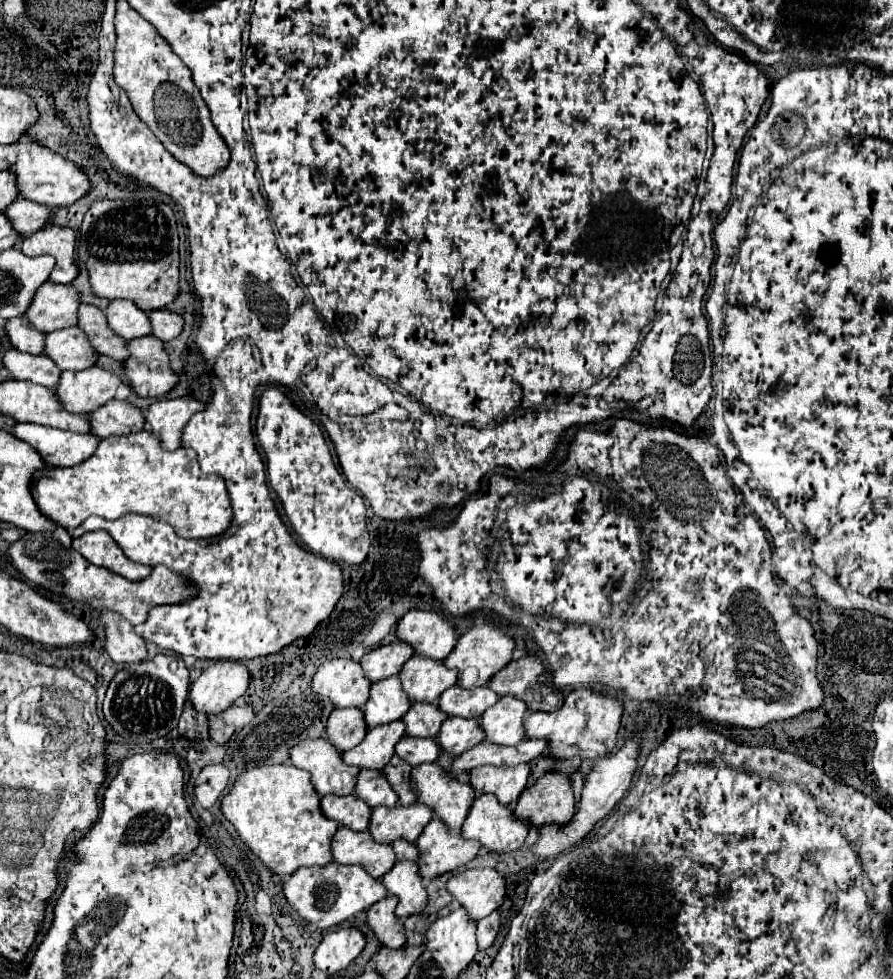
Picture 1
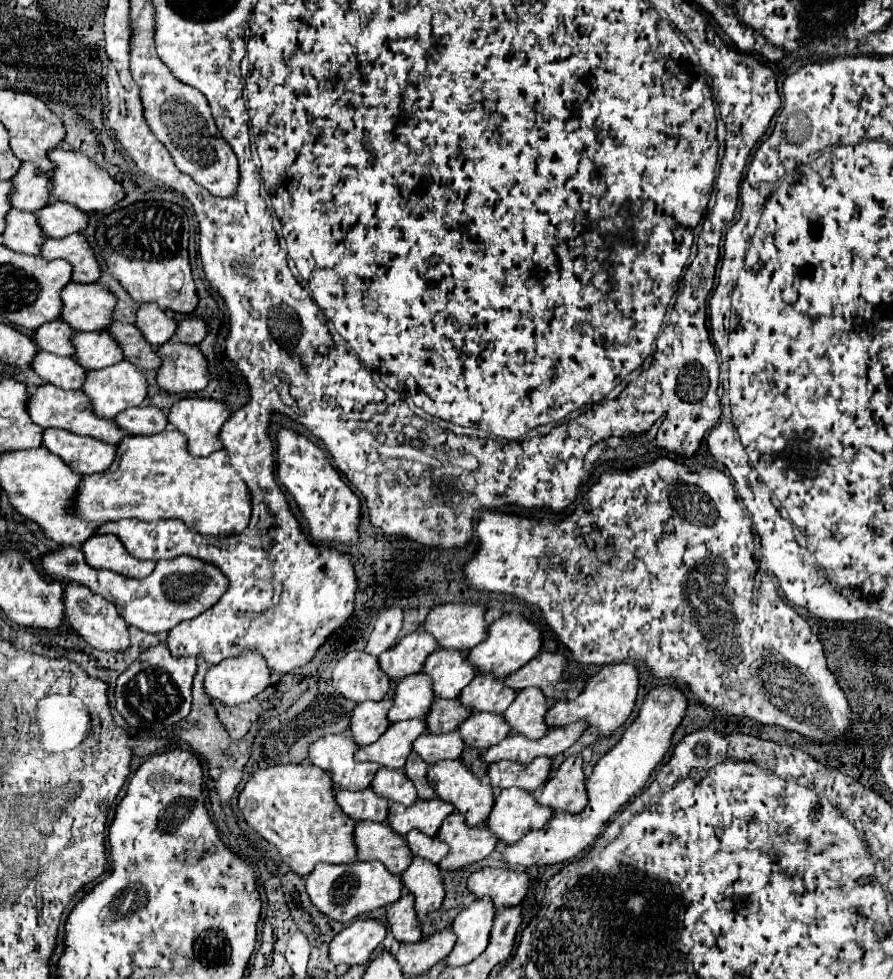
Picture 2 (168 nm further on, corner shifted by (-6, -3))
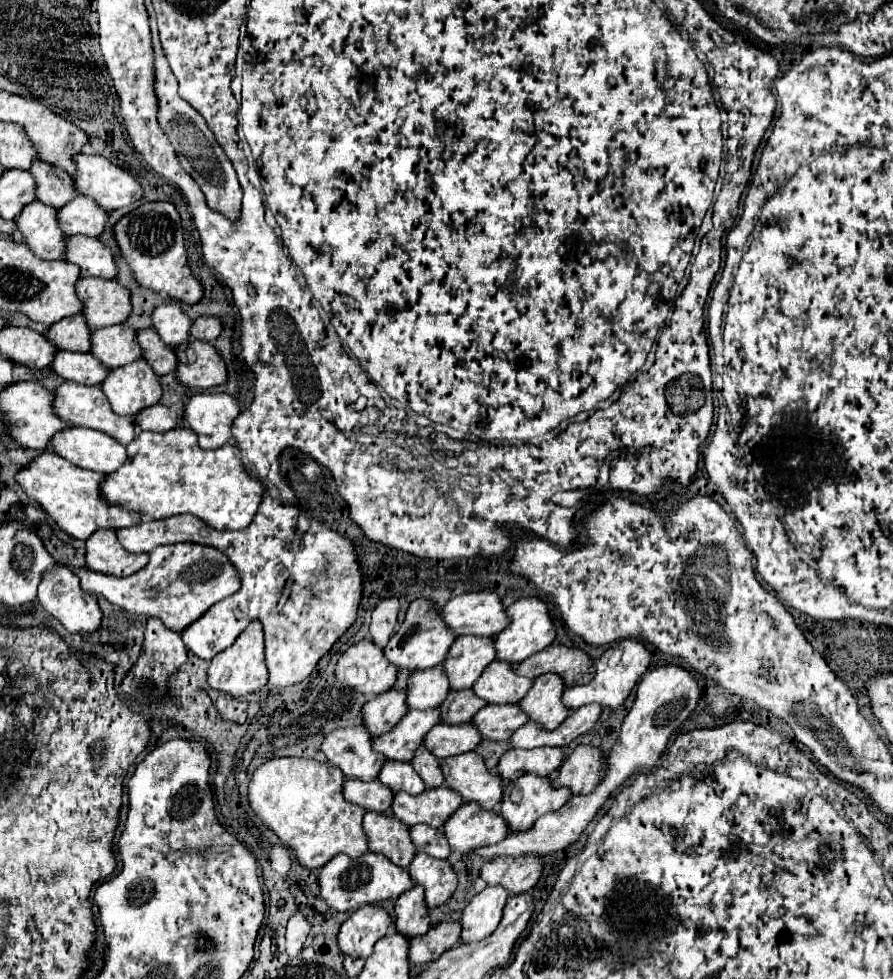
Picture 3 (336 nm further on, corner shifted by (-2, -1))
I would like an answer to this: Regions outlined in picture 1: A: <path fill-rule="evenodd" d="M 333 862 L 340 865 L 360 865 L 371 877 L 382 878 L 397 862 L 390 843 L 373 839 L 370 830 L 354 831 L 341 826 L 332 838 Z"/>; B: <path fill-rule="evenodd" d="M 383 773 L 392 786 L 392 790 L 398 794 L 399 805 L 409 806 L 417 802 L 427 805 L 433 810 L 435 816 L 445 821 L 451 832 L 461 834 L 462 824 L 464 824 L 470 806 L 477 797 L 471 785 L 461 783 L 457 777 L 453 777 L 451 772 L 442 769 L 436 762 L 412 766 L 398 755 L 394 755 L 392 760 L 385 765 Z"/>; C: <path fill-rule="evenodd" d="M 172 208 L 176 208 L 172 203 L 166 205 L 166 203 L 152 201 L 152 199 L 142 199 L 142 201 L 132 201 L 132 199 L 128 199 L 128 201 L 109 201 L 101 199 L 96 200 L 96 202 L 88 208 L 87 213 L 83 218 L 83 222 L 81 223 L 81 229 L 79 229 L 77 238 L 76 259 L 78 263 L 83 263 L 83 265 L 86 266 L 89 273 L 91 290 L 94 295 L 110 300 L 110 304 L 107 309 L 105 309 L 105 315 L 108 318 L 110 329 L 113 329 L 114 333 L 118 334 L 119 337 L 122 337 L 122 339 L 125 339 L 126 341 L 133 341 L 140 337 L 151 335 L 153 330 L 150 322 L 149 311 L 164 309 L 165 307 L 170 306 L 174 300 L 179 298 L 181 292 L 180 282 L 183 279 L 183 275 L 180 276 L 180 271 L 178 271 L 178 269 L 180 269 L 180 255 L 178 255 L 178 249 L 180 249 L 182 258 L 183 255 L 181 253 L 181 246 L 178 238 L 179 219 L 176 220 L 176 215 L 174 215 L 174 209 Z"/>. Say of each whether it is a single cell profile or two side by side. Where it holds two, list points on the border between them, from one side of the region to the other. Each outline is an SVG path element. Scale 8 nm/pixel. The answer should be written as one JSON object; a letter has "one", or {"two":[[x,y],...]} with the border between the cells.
{"A":"one","B":{"two":[[413,766],[410,772],[410,784],[417,801]]},"C":{"two":[[110,302],[114,299],[128,299],[148,312]]}}

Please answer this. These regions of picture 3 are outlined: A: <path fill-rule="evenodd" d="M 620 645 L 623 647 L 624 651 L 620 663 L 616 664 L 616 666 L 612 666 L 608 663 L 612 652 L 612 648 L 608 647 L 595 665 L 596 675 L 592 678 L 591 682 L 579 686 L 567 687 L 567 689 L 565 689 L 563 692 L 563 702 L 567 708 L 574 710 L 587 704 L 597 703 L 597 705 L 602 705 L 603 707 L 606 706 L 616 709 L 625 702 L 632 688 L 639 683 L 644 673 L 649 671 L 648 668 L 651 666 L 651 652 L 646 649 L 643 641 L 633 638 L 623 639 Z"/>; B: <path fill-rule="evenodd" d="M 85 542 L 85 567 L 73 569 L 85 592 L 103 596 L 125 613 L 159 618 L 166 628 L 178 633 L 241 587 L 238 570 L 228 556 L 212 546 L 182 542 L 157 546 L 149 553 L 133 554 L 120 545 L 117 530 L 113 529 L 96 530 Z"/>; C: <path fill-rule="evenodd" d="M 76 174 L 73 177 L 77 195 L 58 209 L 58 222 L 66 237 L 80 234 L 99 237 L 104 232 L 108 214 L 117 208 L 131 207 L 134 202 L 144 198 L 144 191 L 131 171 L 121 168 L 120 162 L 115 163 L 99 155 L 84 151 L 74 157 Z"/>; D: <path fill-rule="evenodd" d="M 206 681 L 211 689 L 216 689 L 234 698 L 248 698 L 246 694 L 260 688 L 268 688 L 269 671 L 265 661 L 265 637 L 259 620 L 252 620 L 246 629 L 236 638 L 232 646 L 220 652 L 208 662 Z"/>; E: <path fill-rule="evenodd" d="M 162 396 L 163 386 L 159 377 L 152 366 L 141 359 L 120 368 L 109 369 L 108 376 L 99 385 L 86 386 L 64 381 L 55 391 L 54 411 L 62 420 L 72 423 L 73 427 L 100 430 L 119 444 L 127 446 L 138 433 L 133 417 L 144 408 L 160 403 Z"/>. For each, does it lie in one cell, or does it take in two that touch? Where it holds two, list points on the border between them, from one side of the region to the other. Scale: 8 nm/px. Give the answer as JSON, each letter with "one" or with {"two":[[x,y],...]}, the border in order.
{"A":"one","B":{"two":[[149,553],[148,561],[140,569],[128,575],[109,575],[85,567]]},"C":{"two":[[77,195],[79,193],[88,195],[109,212]]},"D":"one","E":{"two":[[99,384],[99,388],[110,407],[120,415],[132,417]]}}

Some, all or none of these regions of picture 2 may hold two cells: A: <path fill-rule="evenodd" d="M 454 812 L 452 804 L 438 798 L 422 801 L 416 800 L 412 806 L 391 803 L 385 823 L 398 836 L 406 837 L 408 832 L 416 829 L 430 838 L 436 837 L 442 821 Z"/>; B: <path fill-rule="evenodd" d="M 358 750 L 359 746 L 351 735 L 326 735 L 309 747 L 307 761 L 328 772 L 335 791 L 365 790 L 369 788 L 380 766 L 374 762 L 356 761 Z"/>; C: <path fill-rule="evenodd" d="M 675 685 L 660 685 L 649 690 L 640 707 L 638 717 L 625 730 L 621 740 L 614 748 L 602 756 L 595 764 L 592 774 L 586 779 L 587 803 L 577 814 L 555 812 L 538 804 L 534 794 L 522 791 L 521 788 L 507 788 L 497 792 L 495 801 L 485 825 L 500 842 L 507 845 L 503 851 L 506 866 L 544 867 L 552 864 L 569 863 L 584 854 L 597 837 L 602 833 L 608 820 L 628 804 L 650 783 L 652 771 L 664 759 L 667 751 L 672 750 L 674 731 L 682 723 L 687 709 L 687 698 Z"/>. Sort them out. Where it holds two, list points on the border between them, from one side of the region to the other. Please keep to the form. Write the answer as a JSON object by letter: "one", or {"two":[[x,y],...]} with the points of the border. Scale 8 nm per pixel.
{"A":"one","B":"one","C":{"two":[[553,813],[539,829],[530,830],[522,838],[507,845]]}}

